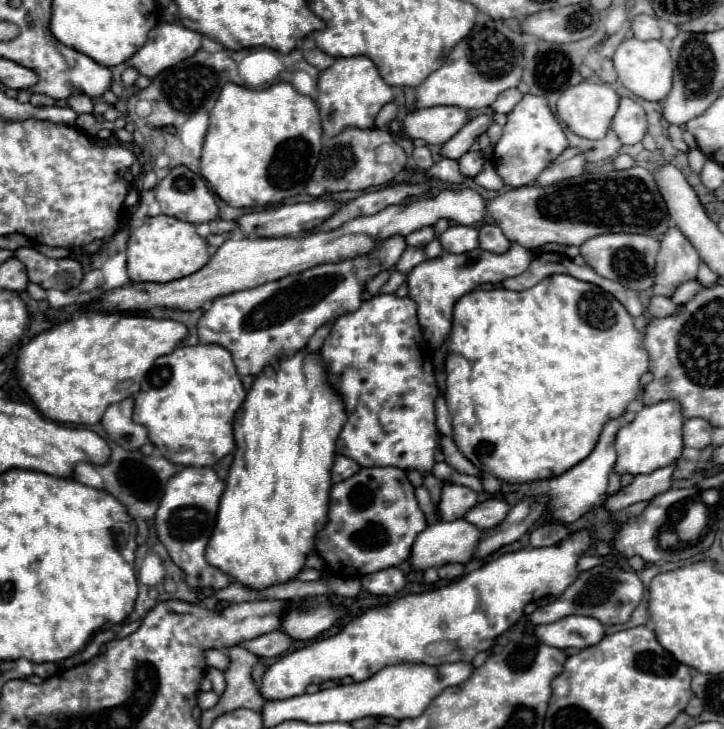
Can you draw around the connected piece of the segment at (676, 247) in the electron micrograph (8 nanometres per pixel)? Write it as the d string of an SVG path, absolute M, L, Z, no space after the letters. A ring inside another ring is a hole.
M671 227L661 239L661 251L655 267L655 295L671 297L675 287L697 277L701 259L691 241L677 229Z

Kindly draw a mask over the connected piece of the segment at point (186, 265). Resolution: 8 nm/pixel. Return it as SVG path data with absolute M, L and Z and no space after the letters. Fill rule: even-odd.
M157 215L147 217L141 227L129 231L123 228L111 240L105 243L97 253L94 254L91 263L101 270L105 261L117 253L125 253L127 263L127 277L133 283L169 283L181 277L187 277L201 267L207 265L211 259L211 249L203 237L197 235L195 225L183 223L169 215Z

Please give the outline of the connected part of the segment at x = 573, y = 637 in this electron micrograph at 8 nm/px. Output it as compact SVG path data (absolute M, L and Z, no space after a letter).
M569 615L549 625L539 625L535 629L535 635L559 649L585 649L595 643L599 643L605 635L603 625L595 617L585 615Z

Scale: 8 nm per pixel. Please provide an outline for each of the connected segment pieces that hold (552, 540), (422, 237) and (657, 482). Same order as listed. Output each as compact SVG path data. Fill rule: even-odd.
M551 523L545 527L539 527L531 533L531 547L549 547L557 545L561 539L567 537L567 527L561 523Z
M423 227L423 229L419 229L419 231L409 233L405 239L407 239L407 245L425 247L427 243L431 243L431 241L435 239L435 231L433 231L433 227Z
M669 465L669 467L661 467L661 469L647 473L647 475L637 475L629 487L621 489L613 497L607 497L605 509L607 511L619 511L619 509L633 505L637 501L649 501L655 495L665 493L667 489L671 489L673 471L675 471L675 465Z

